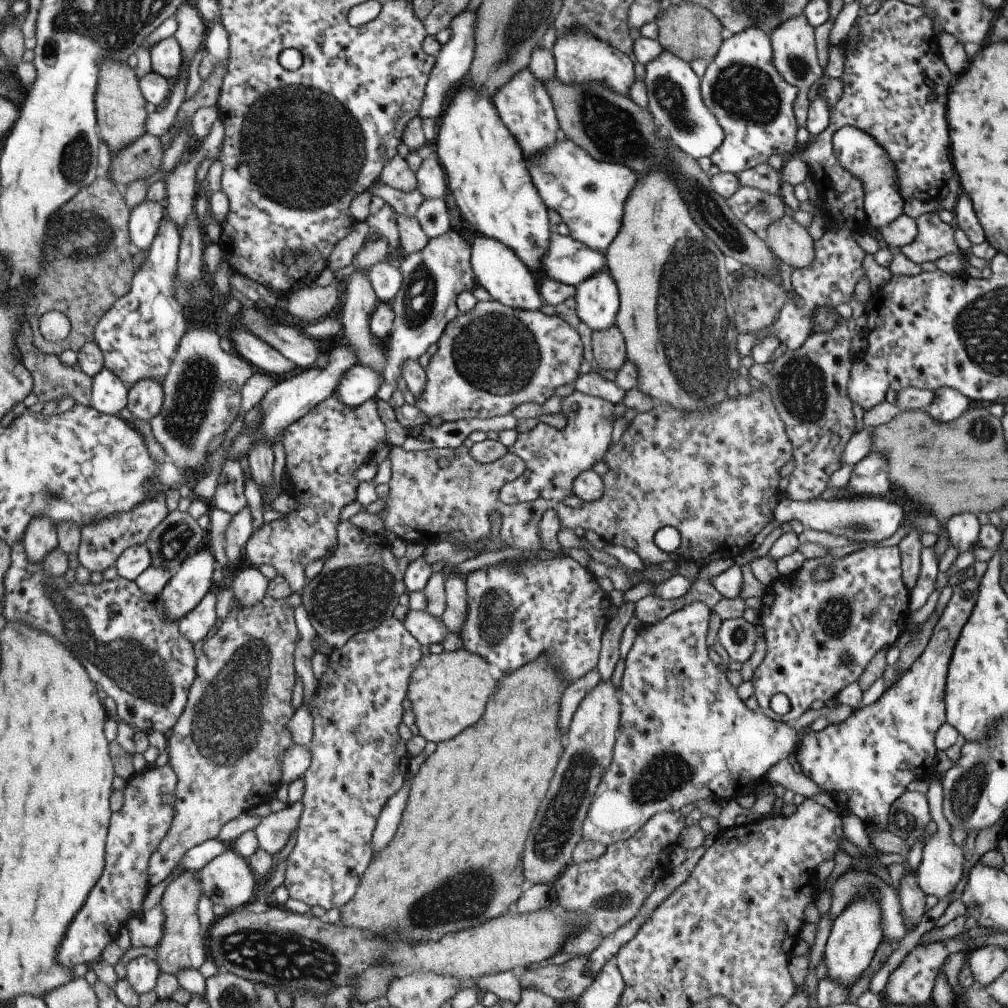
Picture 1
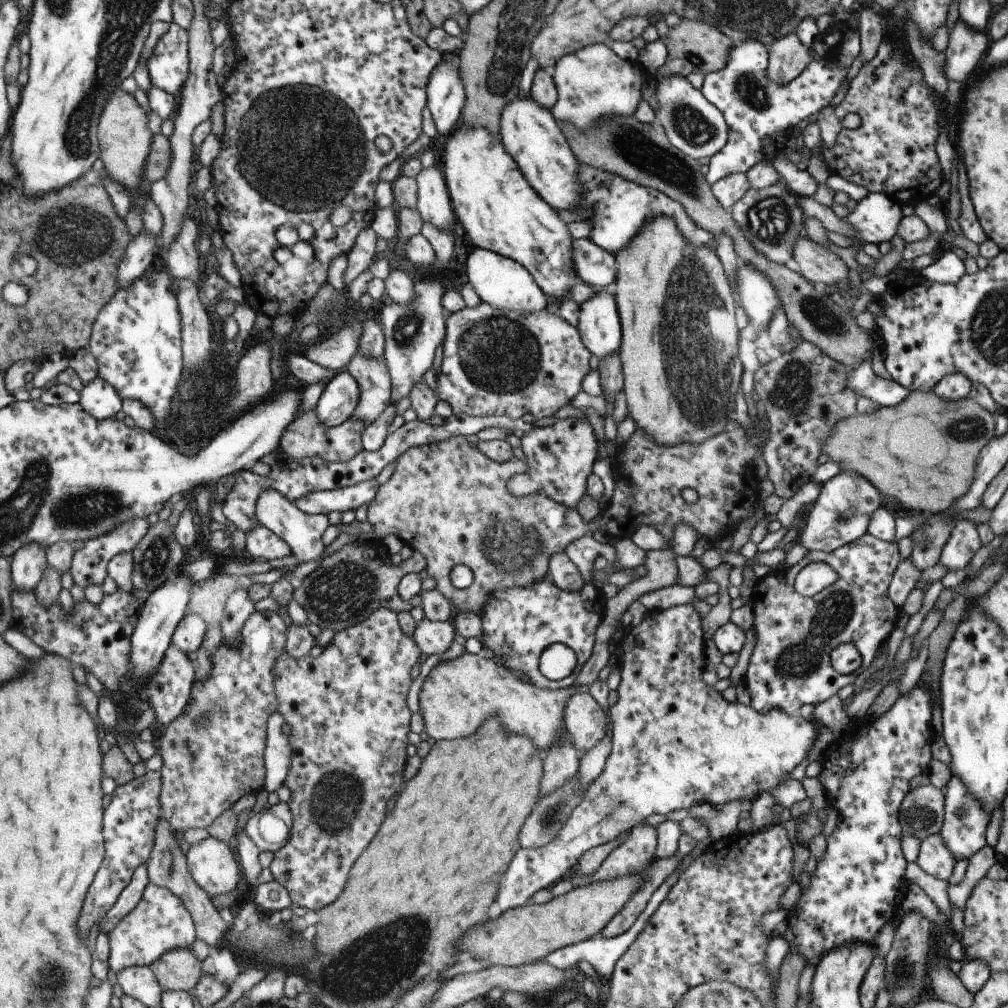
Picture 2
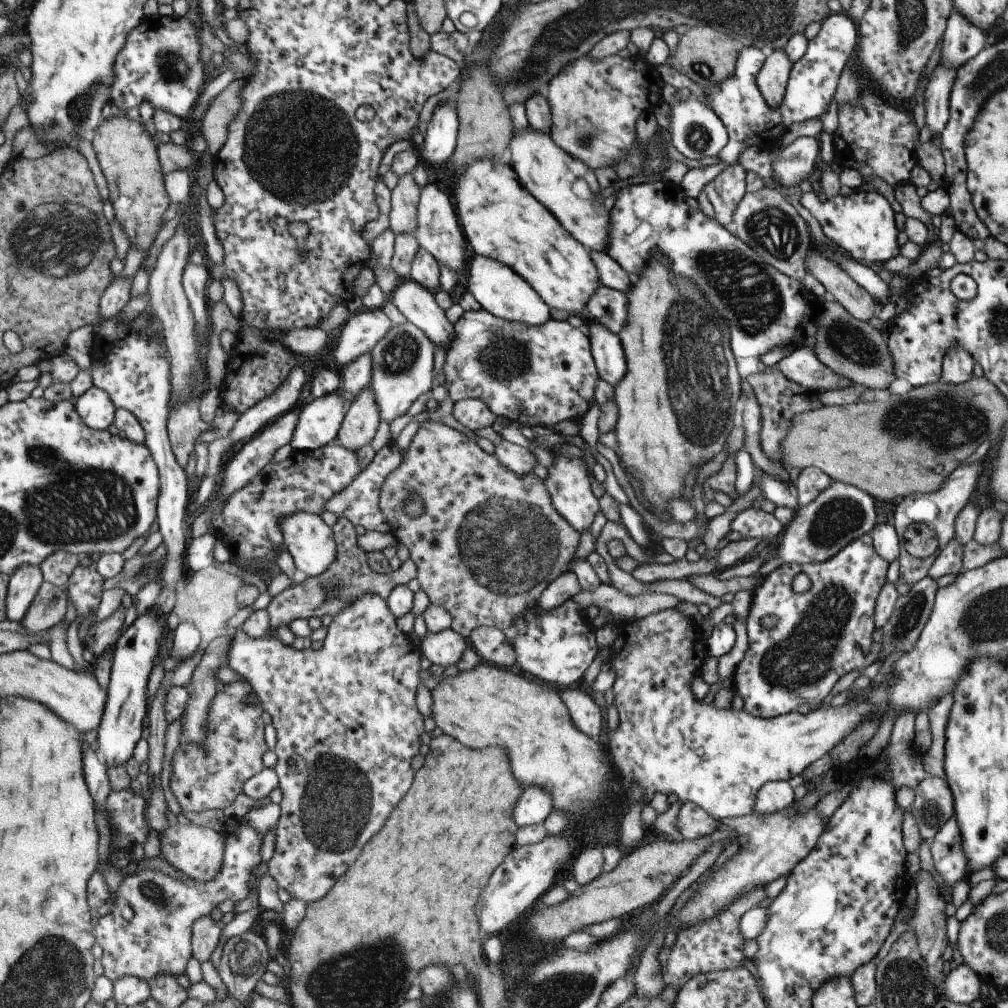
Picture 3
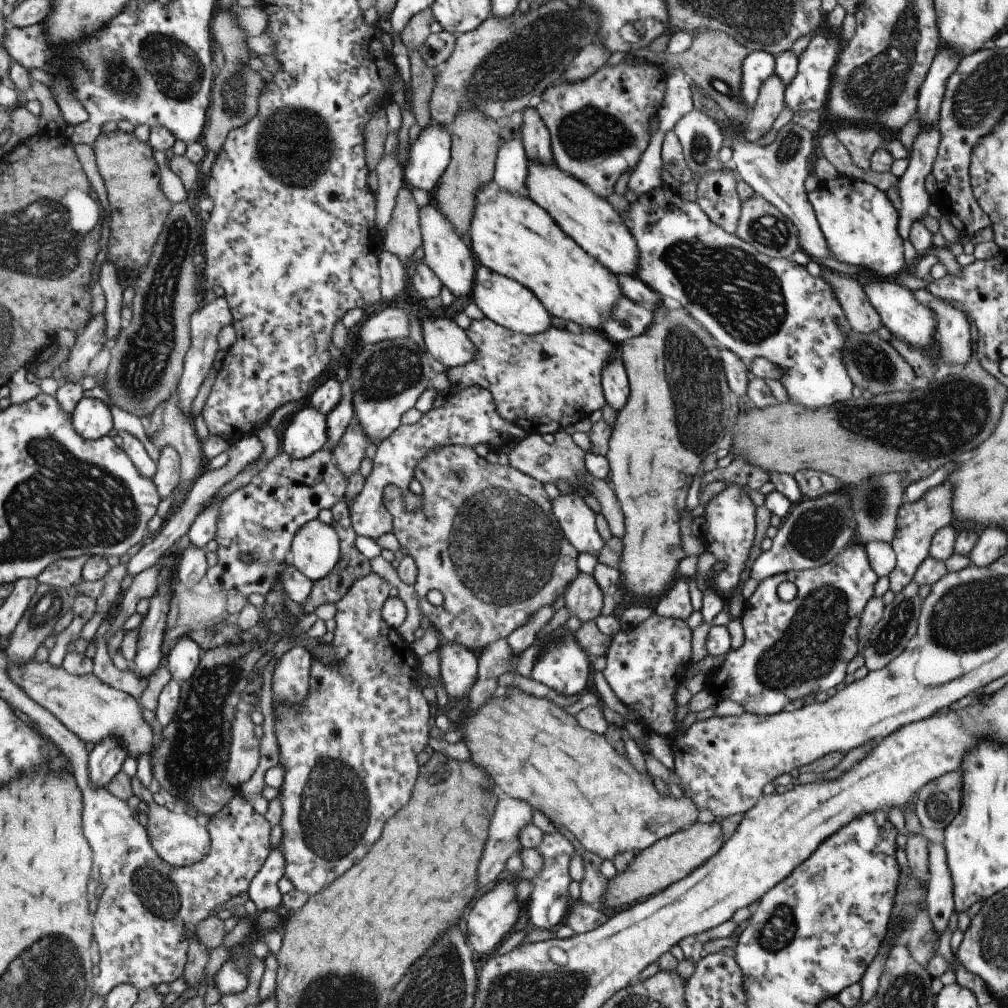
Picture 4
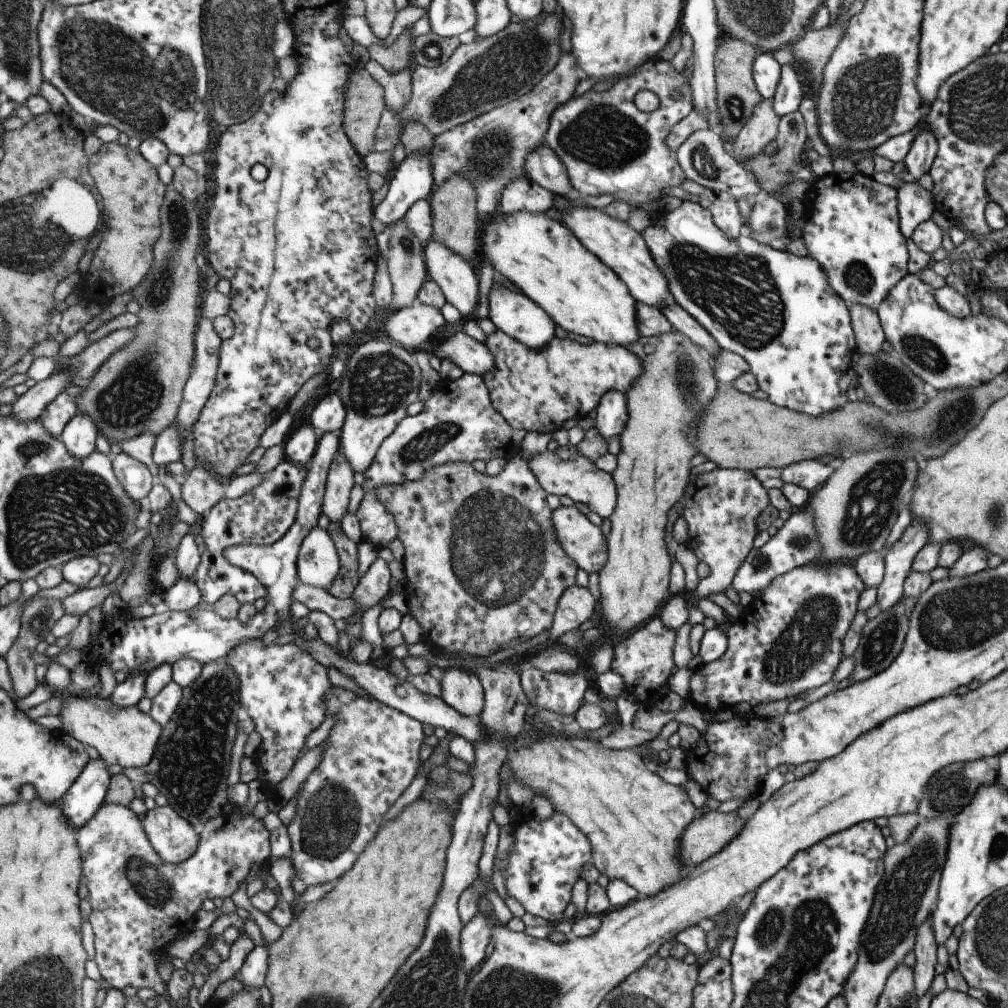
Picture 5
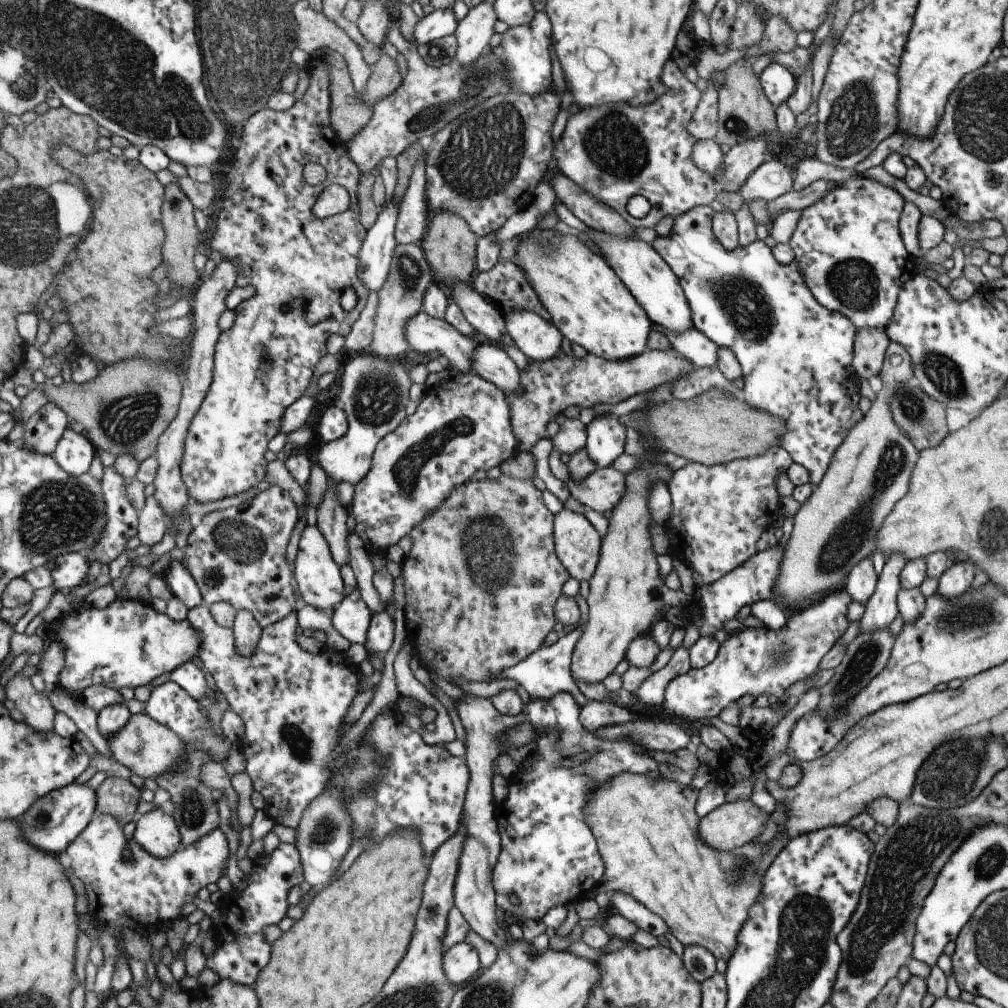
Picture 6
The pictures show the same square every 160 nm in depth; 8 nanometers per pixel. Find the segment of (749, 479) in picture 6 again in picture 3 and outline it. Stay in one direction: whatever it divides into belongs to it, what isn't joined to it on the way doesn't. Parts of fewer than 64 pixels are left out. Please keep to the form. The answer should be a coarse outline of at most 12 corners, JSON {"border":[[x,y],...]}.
{"border":[[750,506],[732,518],[745,539],[780,536],[784,526],[773,513]]}

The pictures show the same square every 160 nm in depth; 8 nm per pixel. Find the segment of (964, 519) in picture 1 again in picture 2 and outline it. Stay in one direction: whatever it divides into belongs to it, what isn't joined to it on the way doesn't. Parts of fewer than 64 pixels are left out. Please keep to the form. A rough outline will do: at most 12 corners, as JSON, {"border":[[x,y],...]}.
{"border":[[959,519],[938,564],[962,570],[980,548],[976,526]]}

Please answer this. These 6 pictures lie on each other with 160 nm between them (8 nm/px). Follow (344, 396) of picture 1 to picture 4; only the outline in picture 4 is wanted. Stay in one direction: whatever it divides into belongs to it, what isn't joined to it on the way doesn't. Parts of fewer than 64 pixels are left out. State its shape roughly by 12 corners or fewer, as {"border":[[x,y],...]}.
{"border":[[293,413],[281,450],[302,459],[327,446],[326,416]]}

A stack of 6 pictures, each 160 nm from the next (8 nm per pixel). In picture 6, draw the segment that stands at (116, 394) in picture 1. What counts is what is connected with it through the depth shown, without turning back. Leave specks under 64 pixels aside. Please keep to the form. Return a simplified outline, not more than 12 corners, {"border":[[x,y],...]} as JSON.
{"border":[[66,427],[54,457],[62,472],[87,472],[93,450],[81,429]]}

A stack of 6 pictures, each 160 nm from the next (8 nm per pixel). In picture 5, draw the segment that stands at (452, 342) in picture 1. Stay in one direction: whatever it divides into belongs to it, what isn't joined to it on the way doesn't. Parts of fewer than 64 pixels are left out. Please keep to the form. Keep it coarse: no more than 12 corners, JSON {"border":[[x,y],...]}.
{"border":[[499,329],[479,375],[511,428],[552,433],[641,372],[624,346]]}

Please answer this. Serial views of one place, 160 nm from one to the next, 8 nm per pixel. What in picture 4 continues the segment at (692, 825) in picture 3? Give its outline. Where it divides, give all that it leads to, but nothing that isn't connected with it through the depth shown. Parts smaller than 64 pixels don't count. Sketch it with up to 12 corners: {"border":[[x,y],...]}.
{"border":[[517,686],[446,716],[501,794],[610,861],[689,828],[603,735]]}

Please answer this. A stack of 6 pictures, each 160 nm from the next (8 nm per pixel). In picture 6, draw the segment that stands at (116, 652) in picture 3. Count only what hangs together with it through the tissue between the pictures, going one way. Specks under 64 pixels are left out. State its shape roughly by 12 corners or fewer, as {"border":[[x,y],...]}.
{"border":[[73,781],[23,816],[35,846],[63,852],[93,818],[96,792]]}

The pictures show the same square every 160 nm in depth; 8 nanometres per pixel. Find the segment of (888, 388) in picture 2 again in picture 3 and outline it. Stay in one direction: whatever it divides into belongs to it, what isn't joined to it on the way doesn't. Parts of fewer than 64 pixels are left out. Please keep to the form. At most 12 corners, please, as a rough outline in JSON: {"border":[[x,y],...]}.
{"border":[[799,347],[775,368],[806,389],[835,390],[852,382]]}

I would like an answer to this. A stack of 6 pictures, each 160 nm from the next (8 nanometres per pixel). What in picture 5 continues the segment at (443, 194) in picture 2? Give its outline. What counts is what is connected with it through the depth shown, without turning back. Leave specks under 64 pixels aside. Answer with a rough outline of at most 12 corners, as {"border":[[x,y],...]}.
{"border":[[423,244],[427,278],[466,320],[475,314],[474,262],[444,244]]}

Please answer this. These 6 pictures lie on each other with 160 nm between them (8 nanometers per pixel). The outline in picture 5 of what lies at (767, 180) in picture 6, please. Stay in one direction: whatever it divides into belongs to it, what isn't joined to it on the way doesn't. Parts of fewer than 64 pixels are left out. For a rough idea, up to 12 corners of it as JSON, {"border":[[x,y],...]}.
{"border":[[709,127],[676,148],[684,178],[734,199],[759,185]]}

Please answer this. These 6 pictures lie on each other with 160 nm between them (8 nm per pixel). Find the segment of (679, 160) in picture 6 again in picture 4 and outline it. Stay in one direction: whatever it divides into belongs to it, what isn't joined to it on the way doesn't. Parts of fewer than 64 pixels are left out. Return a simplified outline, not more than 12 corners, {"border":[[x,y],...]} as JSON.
{"border":[[600,66],[535,109],[552,162],[603,199],[648,145],[664,66]]}

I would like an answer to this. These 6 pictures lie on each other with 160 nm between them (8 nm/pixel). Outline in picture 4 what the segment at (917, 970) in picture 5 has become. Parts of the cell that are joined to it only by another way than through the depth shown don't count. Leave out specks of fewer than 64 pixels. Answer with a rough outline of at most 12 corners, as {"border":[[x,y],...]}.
{"border":[[927,841],[925,906],[940,936],[954,911],[944,846]]}

